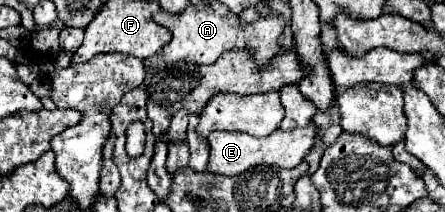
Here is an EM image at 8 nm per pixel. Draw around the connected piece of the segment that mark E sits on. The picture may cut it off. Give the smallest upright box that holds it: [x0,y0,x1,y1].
[208,122,318,176]

